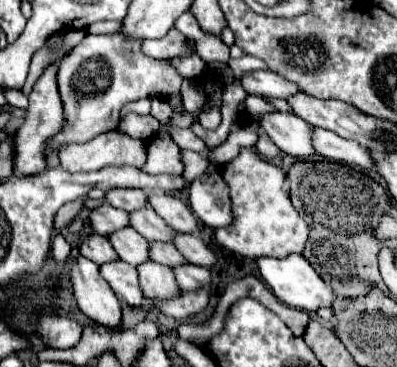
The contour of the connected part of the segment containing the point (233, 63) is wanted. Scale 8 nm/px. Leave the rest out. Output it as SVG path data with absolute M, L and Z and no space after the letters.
M242 56L242 58L238 58L238 60L230 60L228 62L228 66L232 68L232 72L234 72L234 78L236 80L240 80L244 74L248 74L248 72L256 72L256 70L268 70L268 66L262 62L262 60L258 60L258 58L254 58L254 56Z

